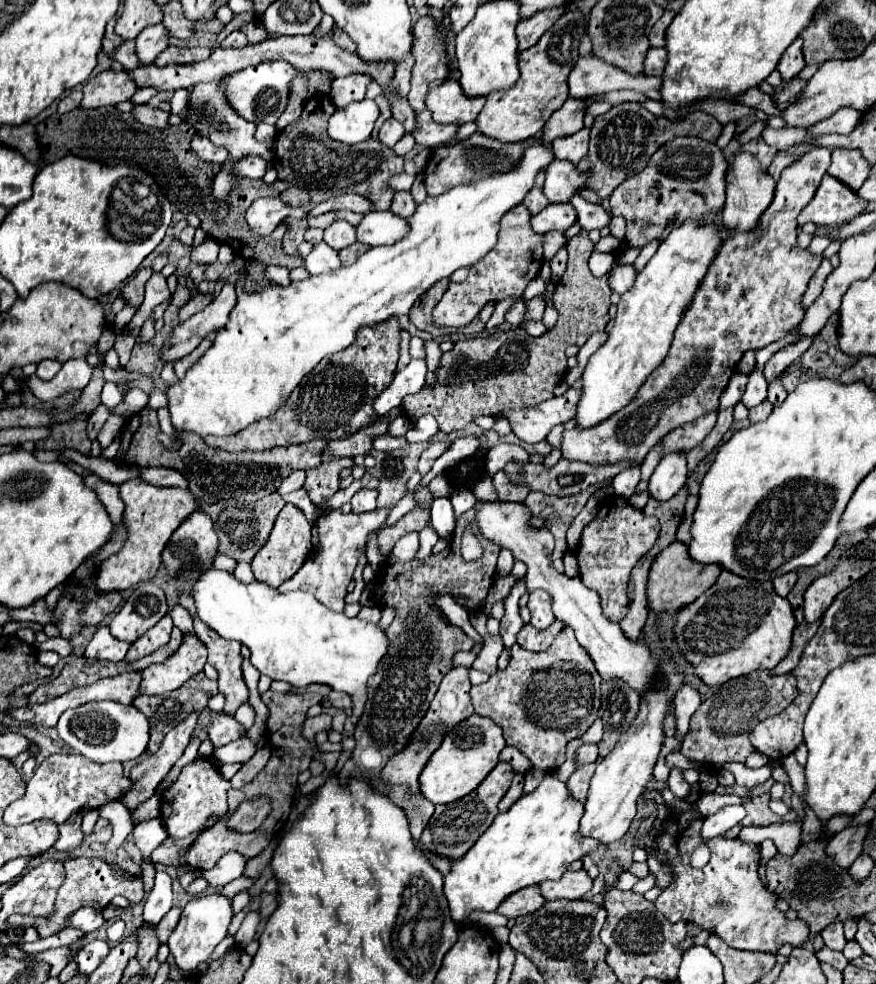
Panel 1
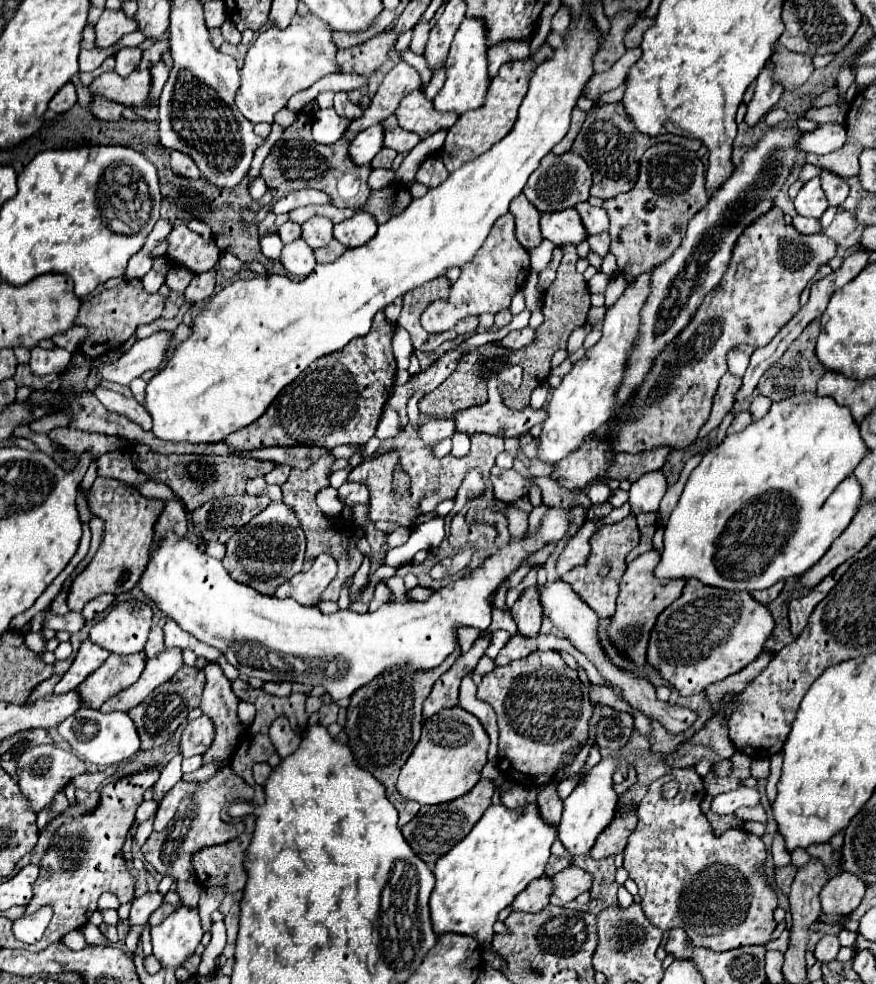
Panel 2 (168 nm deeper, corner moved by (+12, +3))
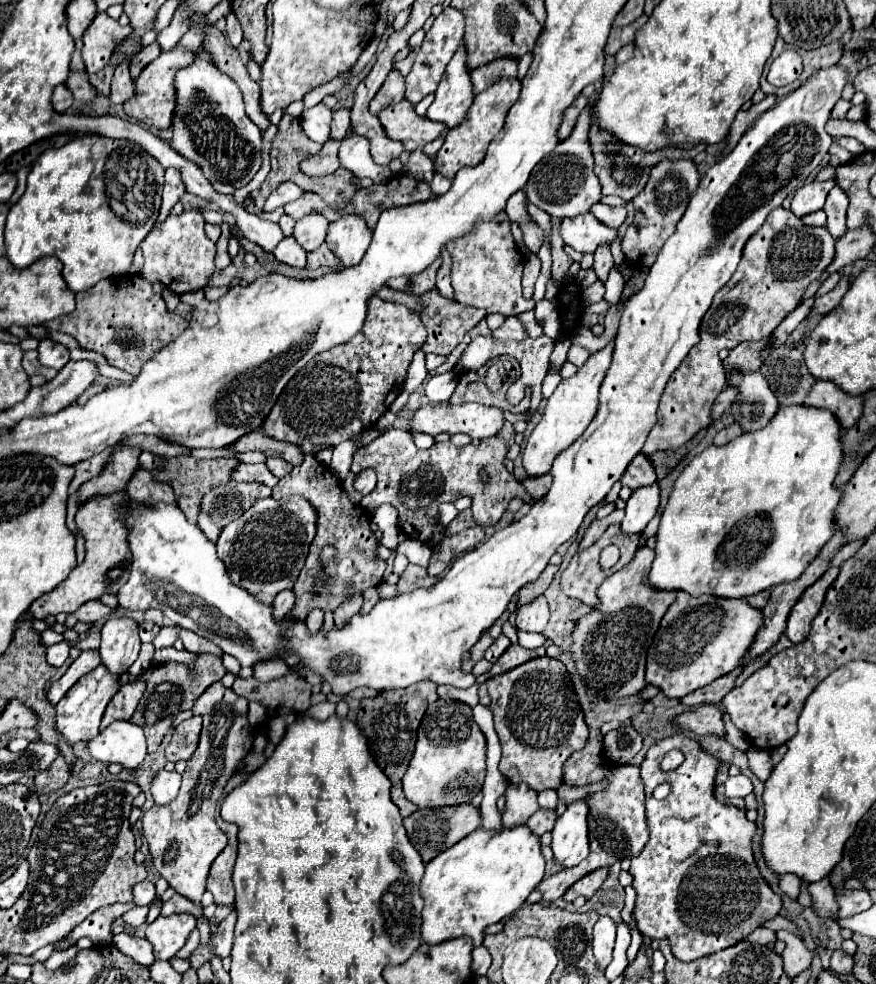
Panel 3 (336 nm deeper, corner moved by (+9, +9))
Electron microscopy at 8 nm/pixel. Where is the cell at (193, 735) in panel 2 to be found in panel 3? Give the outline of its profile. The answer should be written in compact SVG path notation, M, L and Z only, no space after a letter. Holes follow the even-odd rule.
M193 716L193 718L181 722L179 726L175 726L173 738L171 738L169 746L165 748L167 760L169 760L169 762L189 760L189 756L191 756L191 754L195 752L195 748L197 748L199 732L201 732L201 718L199 718L199 716Z

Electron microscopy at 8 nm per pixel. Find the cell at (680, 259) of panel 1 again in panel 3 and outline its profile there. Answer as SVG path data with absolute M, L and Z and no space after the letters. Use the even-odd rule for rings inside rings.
M609 342L603 350L591 354L589 360L585 362L585 366L581 370L577 370L577 374L573 378L561 380L561 384L557 386L553 396L547 400L545 414L543 414L541 422L535 426L535 430L531 432L527 446L523 448L523 468L529 478L547 474L551 470L555 456L559 452L563 452L565 448L569 448L595 418L597 406L599 406L599 386L611 364L611 354L613 354L613 342Z

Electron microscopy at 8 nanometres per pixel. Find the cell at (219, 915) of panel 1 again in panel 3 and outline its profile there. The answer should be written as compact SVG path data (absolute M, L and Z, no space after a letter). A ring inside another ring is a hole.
M191 914L159 916L147 926L147 940L153 944L157 958L173 958L187 942L189 934L195 930L195 918Z

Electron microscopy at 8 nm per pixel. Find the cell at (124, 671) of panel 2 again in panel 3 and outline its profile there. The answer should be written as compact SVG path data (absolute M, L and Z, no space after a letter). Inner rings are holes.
M101 664L93 672L85 674L65 694L65 698L55 706L55 710L57 710L57 730L61 732L61 736L65 738L65 742L69 746L73 746L77 742L89 742L99 734L99 724L101 724L103 710L109 704L109 700L113 698L113 694L117 692L117 688L119 688L117 680L119 680L119 676L109 676L109 672L105 672L105 668Z

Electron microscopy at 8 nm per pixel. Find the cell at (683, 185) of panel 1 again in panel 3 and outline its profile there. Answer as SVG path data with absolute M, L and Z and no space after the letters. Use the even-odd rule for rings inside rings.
M663 160L653 168L649 184L637 198L633 198L635 218L633 224L629 224L623 234L621 248L629 264L637 268L647 268L653 264L657 252L661 250L661 244L665 244L665 240L675 232L677 220L681 220L685 204L689 202L689 196L695 192L697 184L699 184L699 174L693 160L677 160L677 162Z

